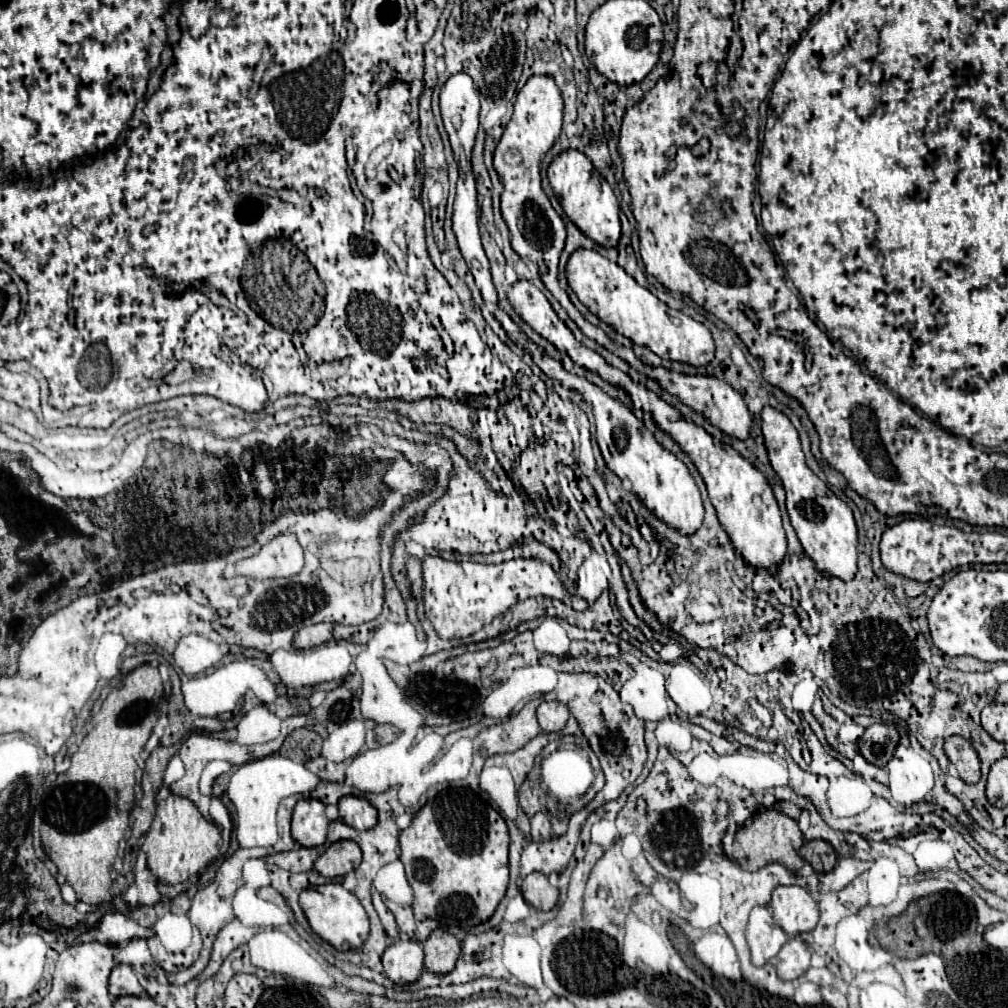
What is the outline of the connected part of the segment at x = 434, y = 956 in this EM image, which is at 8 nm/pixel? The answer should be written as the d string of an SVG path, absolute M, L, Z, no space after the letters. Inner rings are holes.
M435 929L423 943L423 949L425 949L425 969L435 975L451 973L461 953L459 941L445 929Z

